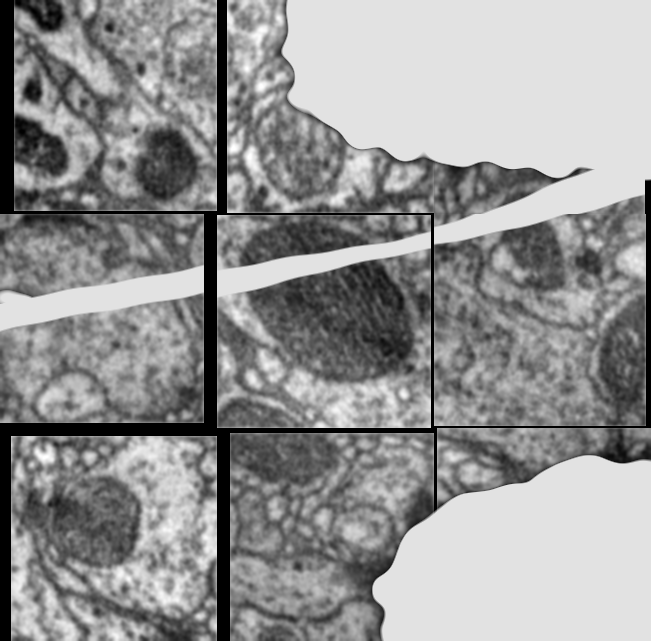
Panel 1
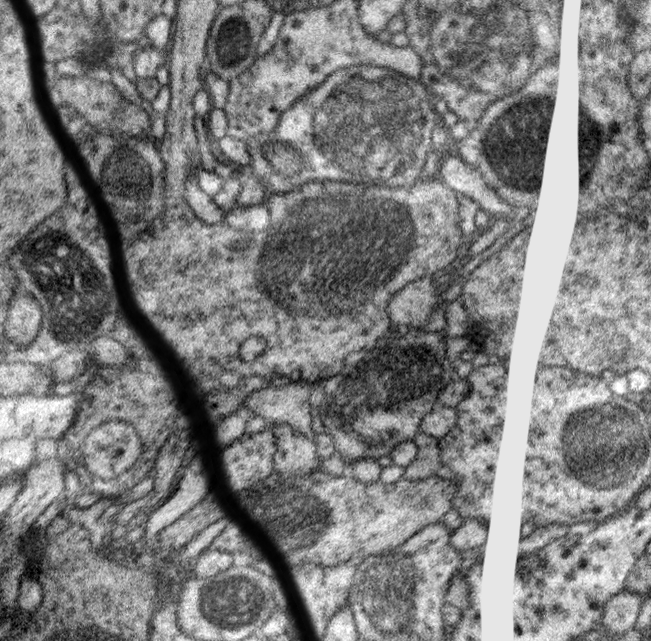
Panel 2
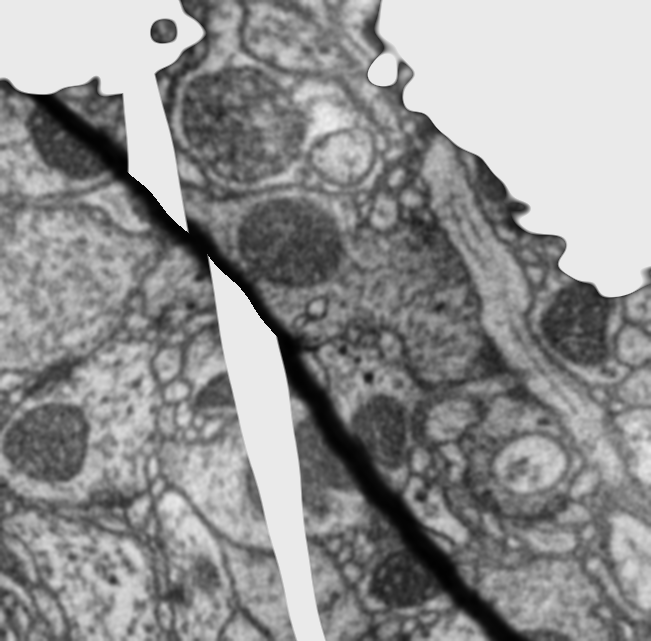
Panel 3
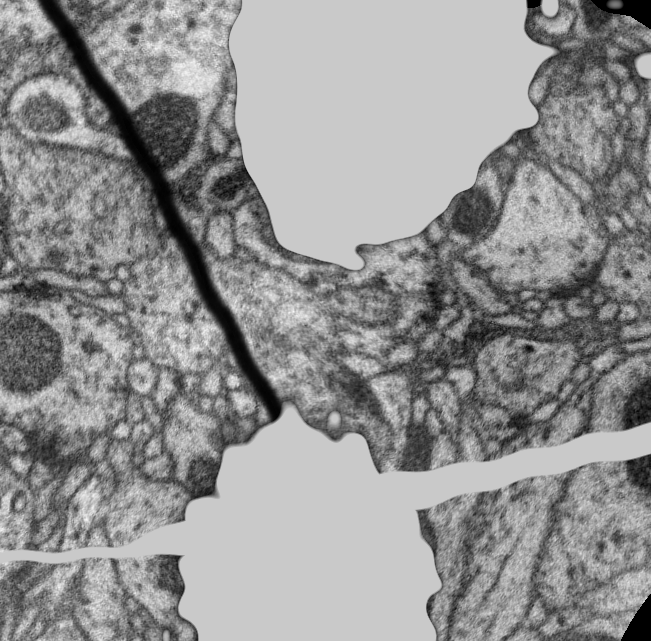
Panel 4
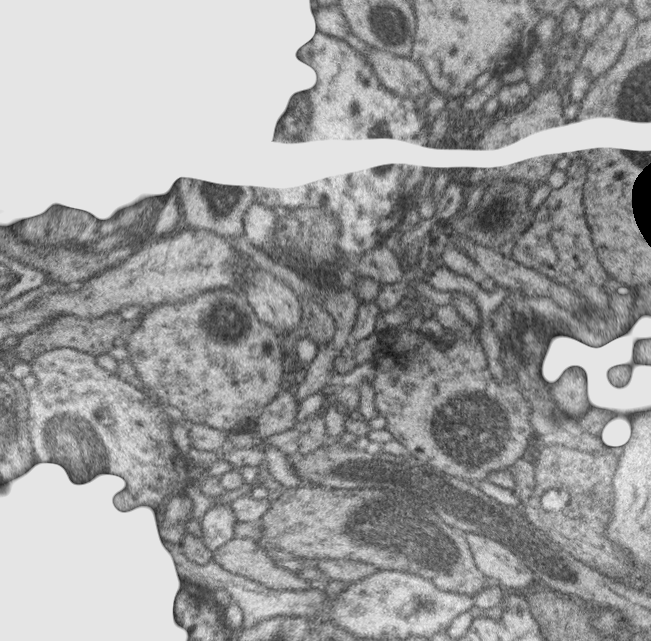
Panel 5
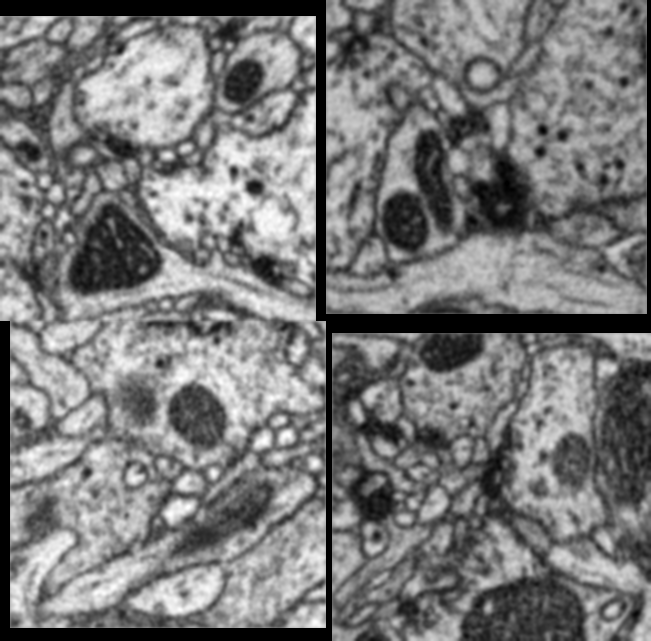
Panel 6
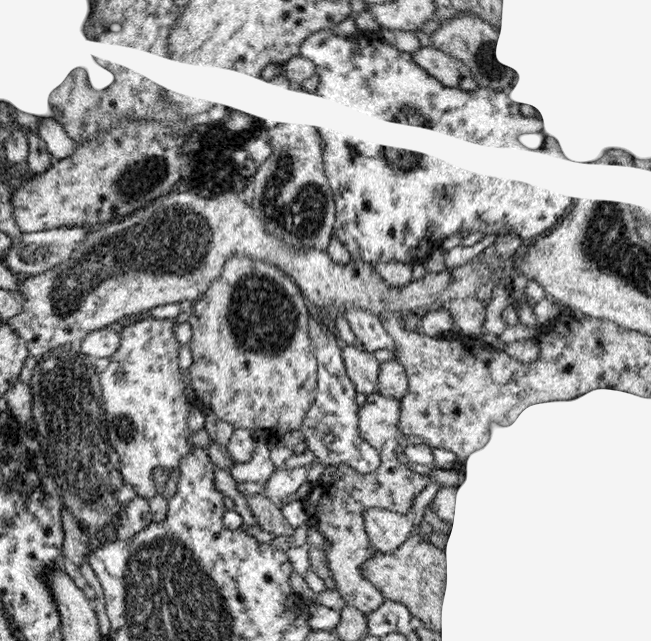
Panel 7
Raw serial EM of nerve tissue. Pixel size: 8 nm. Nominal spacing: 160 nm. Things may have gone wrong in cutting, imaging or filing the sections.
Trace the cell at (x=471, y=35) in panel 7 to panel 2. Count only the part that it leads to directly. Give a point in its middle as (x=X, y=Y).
(x=233, y=43)

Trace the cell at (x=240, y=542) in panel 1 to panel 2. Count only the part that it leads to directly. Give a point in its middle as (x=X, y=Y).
(x=426, y=466)

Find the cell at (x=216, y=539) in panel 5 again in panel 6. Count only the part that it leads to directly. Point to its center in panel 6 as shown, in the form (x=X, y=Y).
(x=436, y=505)

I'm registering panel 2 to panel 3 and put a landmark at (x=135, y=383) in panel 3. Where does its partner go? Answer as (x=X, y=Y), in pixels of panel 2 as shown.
(x=484, y=399)

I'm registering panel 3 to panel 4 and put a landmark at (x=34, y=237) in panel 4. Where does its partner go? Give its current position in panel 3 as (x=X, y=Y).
(x=14, y=328)

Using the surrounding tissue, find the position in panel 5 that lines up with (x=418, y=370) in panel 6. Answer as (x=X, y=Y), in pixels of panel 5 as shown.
(x=254, y=347)

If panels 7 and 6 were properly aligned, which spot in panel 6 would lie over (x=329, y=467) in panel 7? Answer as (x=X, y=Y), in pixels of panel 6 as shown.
(x=384, y=467)

